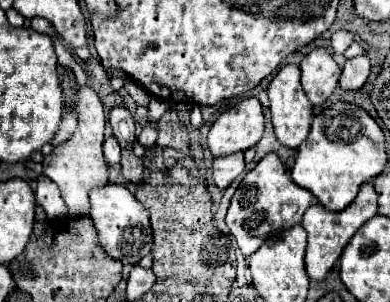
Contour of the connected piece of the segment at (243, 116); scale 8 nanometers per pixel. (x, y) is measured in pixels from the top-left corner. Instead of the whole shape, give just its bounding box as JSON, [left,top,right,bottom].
[208,97,264,155]

